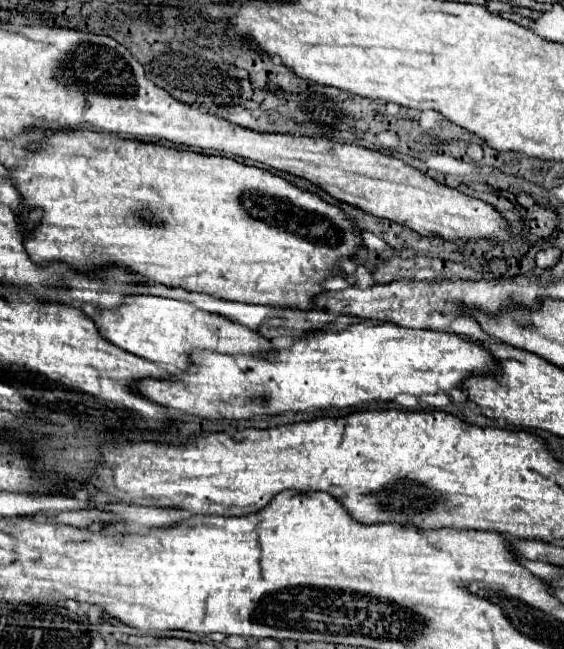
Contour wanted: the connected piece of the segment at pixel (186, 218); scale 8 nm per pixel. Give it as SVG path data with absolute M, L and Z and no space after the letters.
M44 127L44 139L38 143L40 149L36 153L30 153L28 157L20 159L8 173L8 177L12 179L12 183L16 185L16 189L20 191L20 195L24 195L24 207L28 207L28 211L32 211L34 207L42 207L44 215L40 217L40 223L32 229L32 235L28 235L28 239L24 239L24 247L32 259L32 263L40 263L44 267L44 263L68 263L72 269L76 271L96 271L96 267L104 267L104 263L120 263L120 267L128 267L128 271L136 271L138 275L144 277L144 281L148 283L160 283L160 285L166 285L166 287L180 287L180 289L186 289L186 291L196 291L196 293L206 293L206 295L212 295L216 299L224 299L224 301L236 301L236 303L260 303L260 305L278 305L282 303L282 281L294 281L294 263L296 263L296 271L300 271L298 277L302 279L310 279L310 275L332 275L336 273L336 267L340 265L340 257L344 255L354 255L362 249L362 241L356 237L354 233L354 221L348 219L344 215L344 211L340 211L338 207L326 203L324 199L320 199L316 193L310 193L310 191L302 191L298 189L296 185L284 181L282 177L278 175L272 175L270 171L264 171L264 169L258 169L258 167L248 167L248 165L240 165L236 163L234 159L226 159L226 157L206 157L206 155L200 155L200 153L192 153L192 151L176 151L176 149L168 149L168 147L160 147L160 145L150 145L150 143L140 143L136 139L120 139L118 135L112 135L112 133L96 133L96 131L90 131L90 129L64 129L64 127Z

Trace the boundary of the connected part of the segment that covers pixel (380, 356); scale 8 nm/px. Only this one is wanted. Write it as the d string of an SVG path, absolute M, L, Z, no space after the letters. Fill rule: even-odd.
M364 321L358 325L352 325L348 329L336 331L336 333L318 333L318 335L306 335L304 339L296 339L292 347L288 349L276 349L276 359L256 359L256 355L220 355L216 351L196 351L196 355L192 355L192 367L188 367L188 371L184 371L182 375L172 375L166 379L142 379L140 383L136 383L136 391L138 395L142 395L144 399L152 399L154 403L160 403L166 409L172 411L180 411L180 413L188 413L188 415L196 415L200 419L208 419L208 421L240 421L240 419L254 419L254 417L262 417L262 415L282 415L286 411L310 411L310 409L344 409L344 407L358 407L362 403L372 403L372 401L392 401L396 399L400 393L408 393L414 397L420 395L430 395L430 393L448 393L450 389L456 389L468 375L478 373L478 371L494 371L496 363L492 359L492 355L482 349L476 343L470 343L468 337L456 335L456 333L446 333L446 331L428 331L428 329L404 329L404 327L396 327L390 323L376 323L376 321Z

